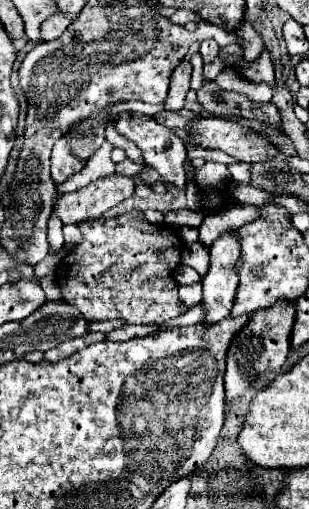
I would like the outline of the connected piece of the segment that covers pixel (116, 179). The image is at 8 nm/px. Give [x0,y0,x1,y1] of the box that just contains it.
[53,174,135,224]

